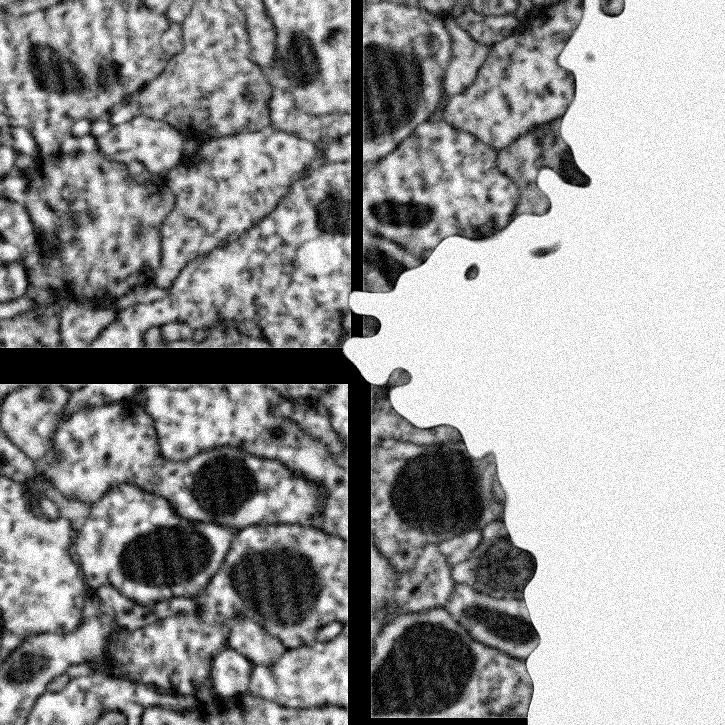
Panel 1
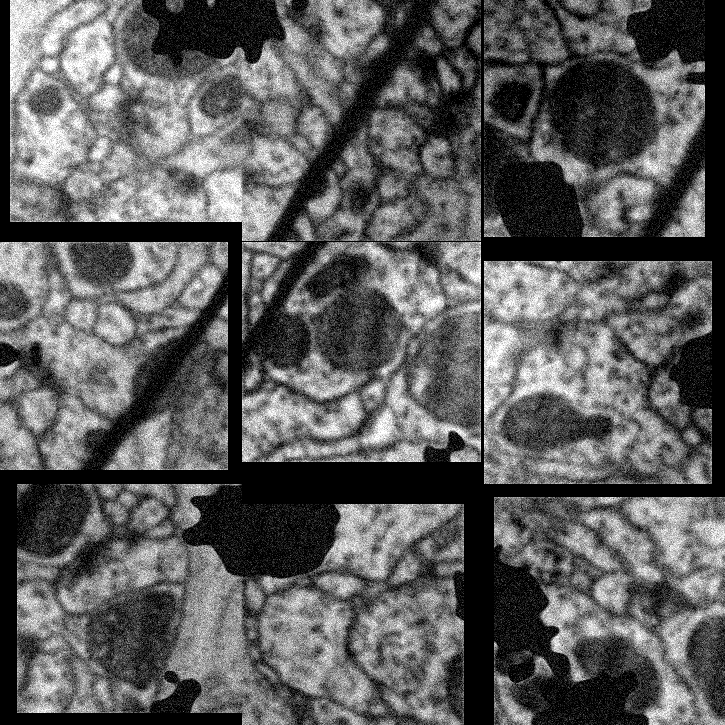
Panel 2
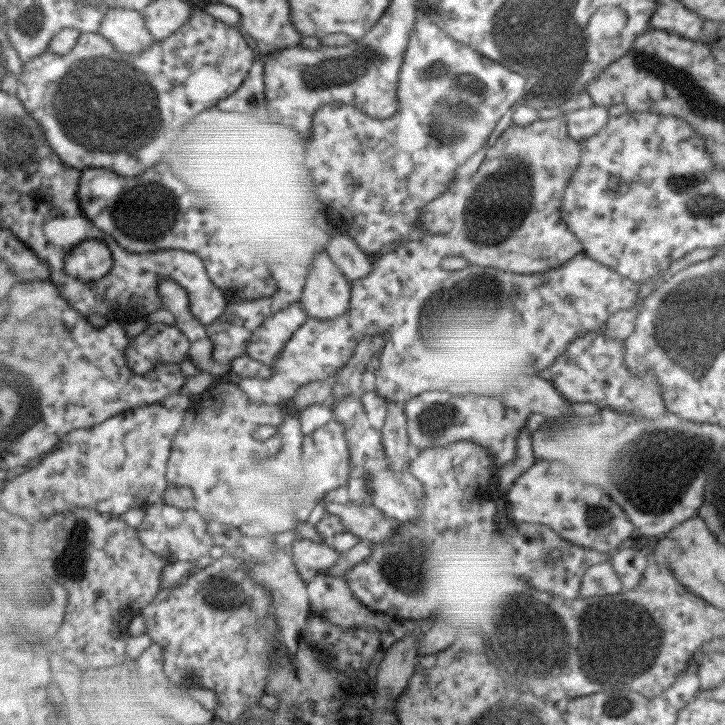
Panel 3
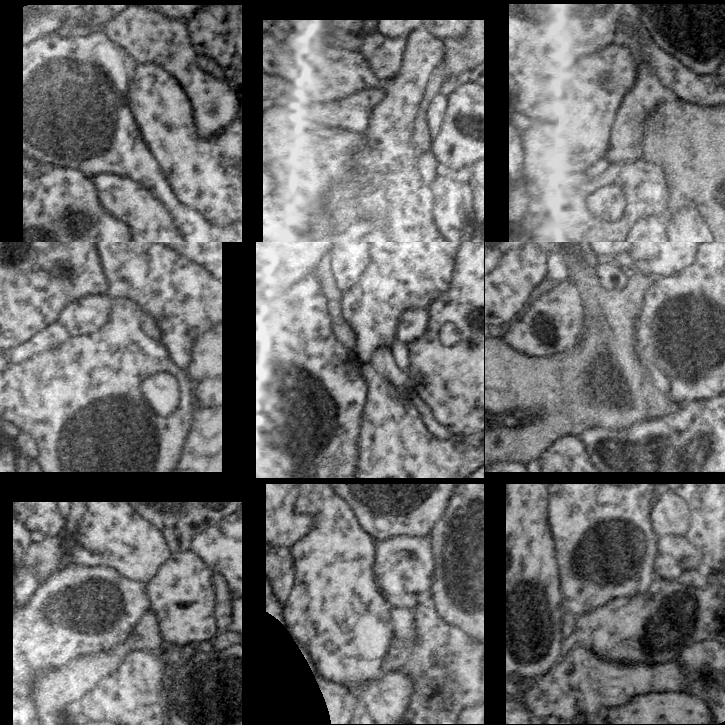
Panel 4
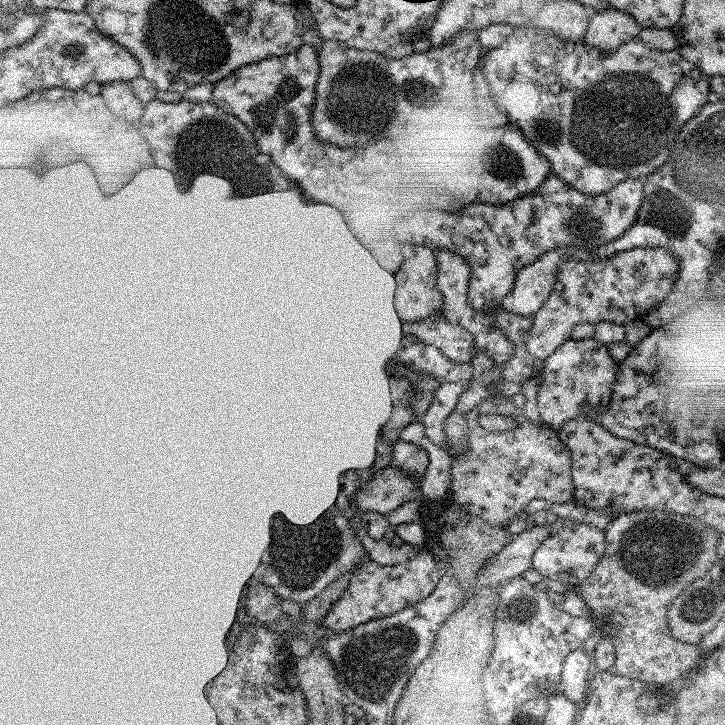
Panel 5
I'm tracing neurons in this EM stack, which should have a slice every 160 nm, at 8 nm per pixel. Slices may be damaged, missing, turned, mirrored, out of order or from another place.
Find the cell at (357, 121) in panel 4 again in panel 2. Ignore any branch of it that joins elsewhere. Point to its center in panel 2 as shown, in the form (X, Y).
(348, 230)

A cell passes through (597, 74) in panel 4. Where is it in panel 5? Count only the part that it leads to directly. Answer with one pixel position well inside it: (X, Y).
(579, 378)

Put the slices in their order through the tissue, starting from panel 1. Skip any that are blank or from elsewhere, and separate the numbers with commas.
1, 3, 5, 2, 4

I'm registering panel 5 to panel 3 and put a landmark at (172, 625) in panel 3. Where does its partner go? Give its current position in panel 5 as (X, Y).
(558, 640)

